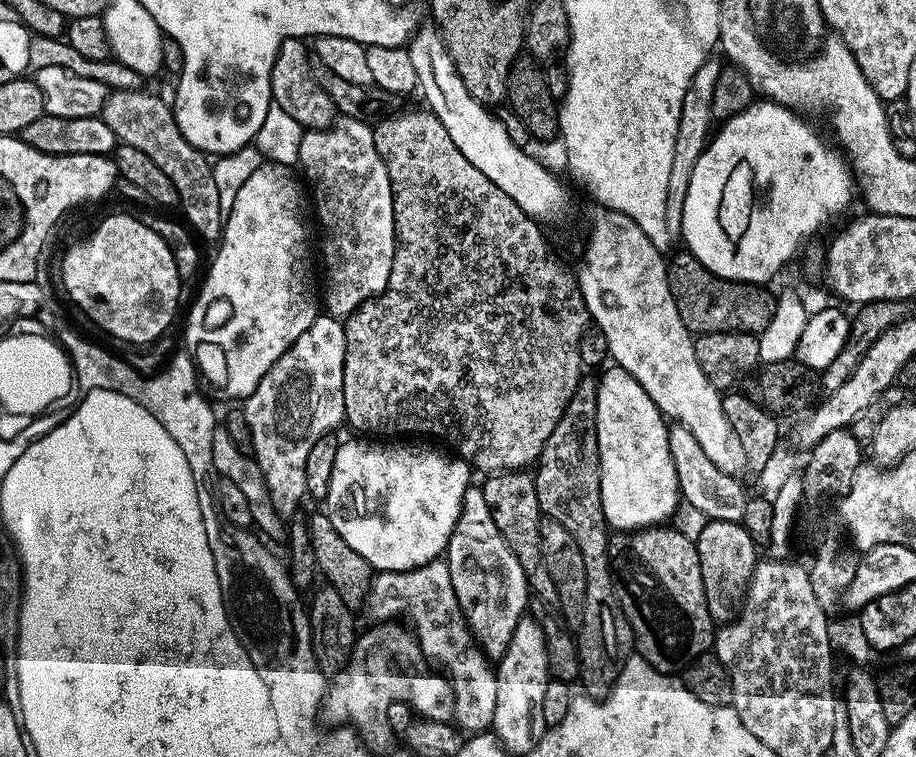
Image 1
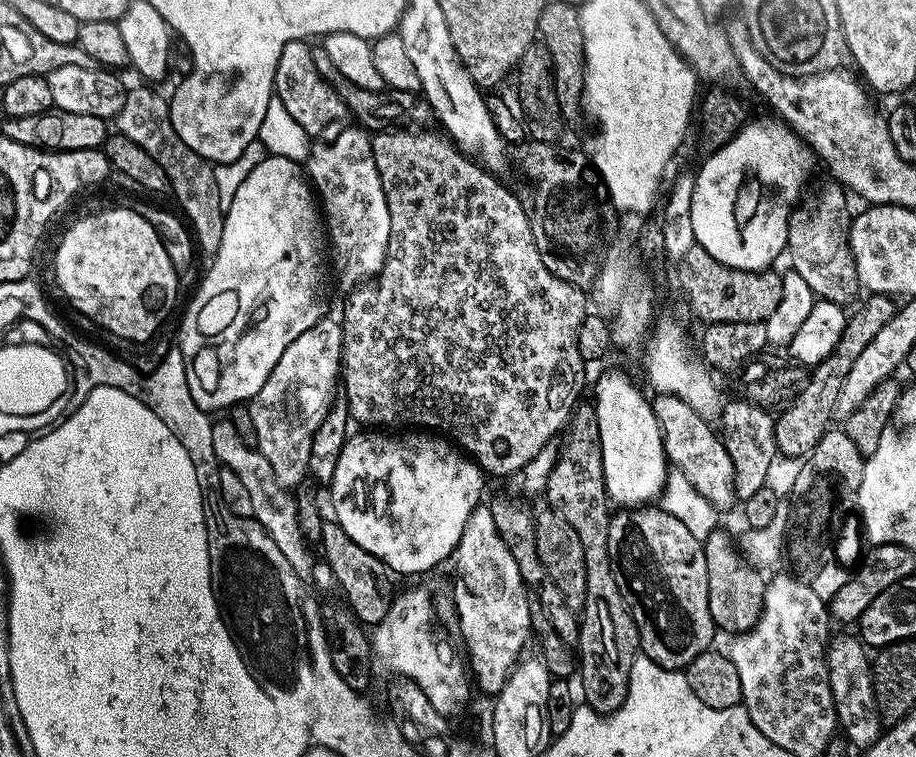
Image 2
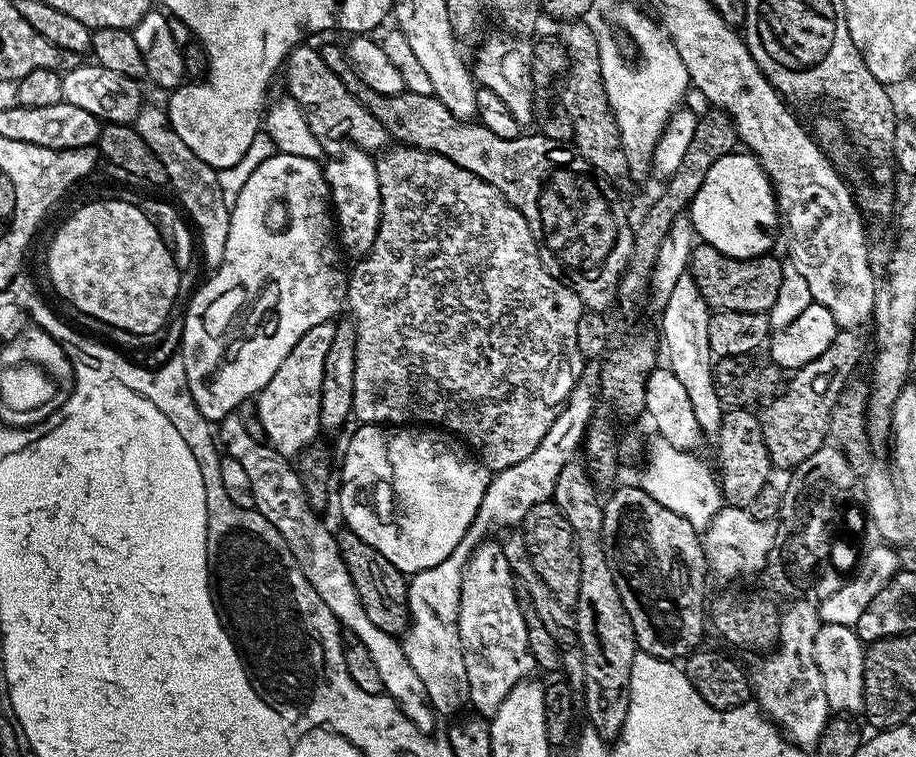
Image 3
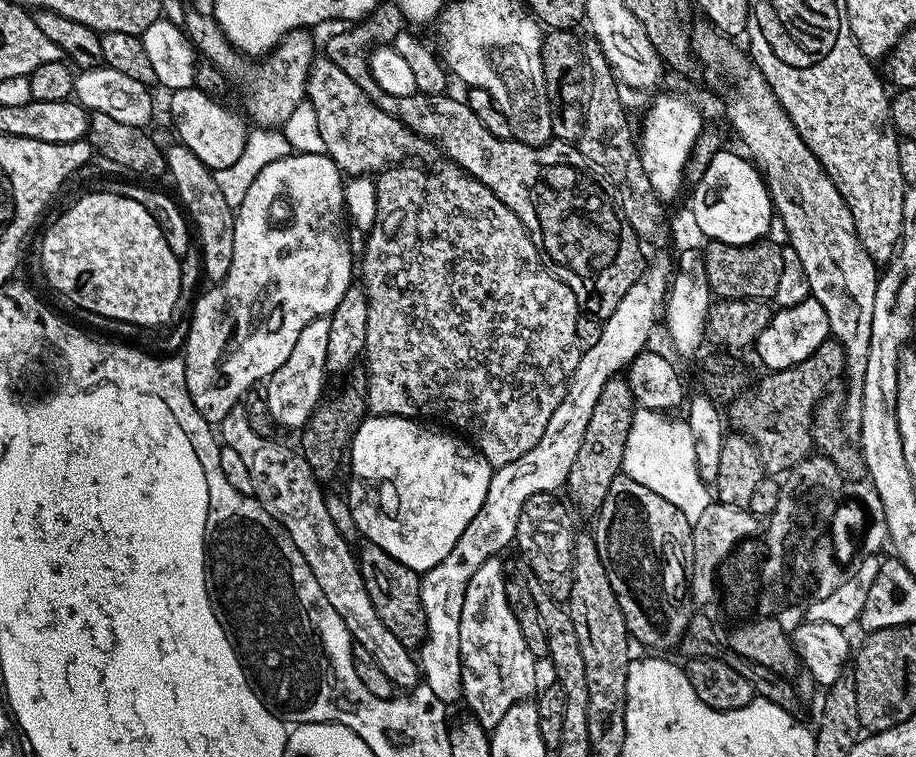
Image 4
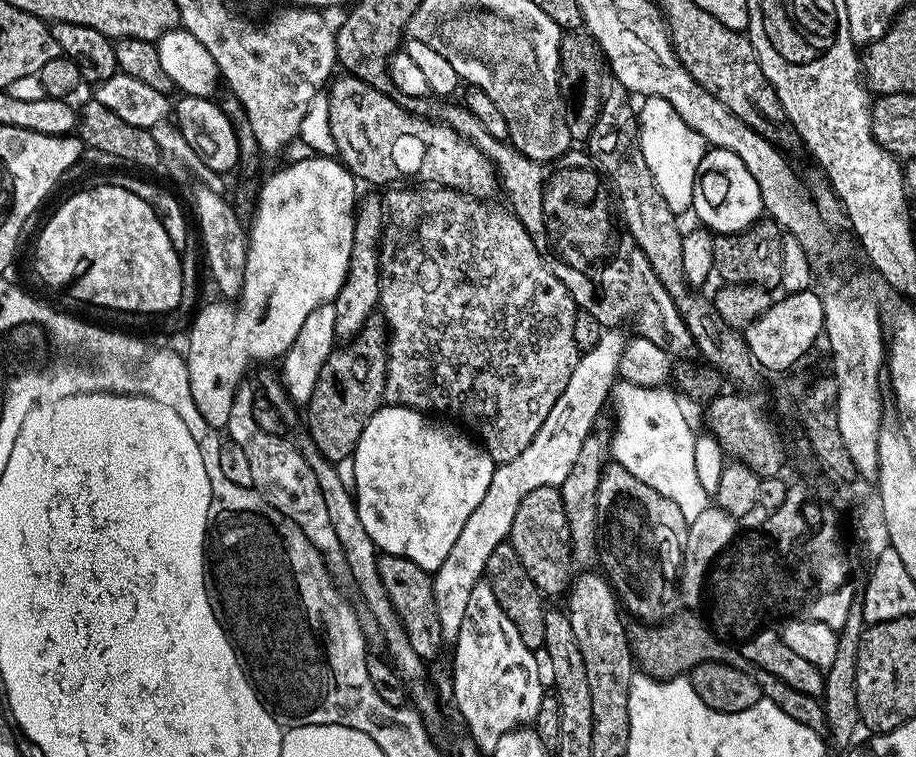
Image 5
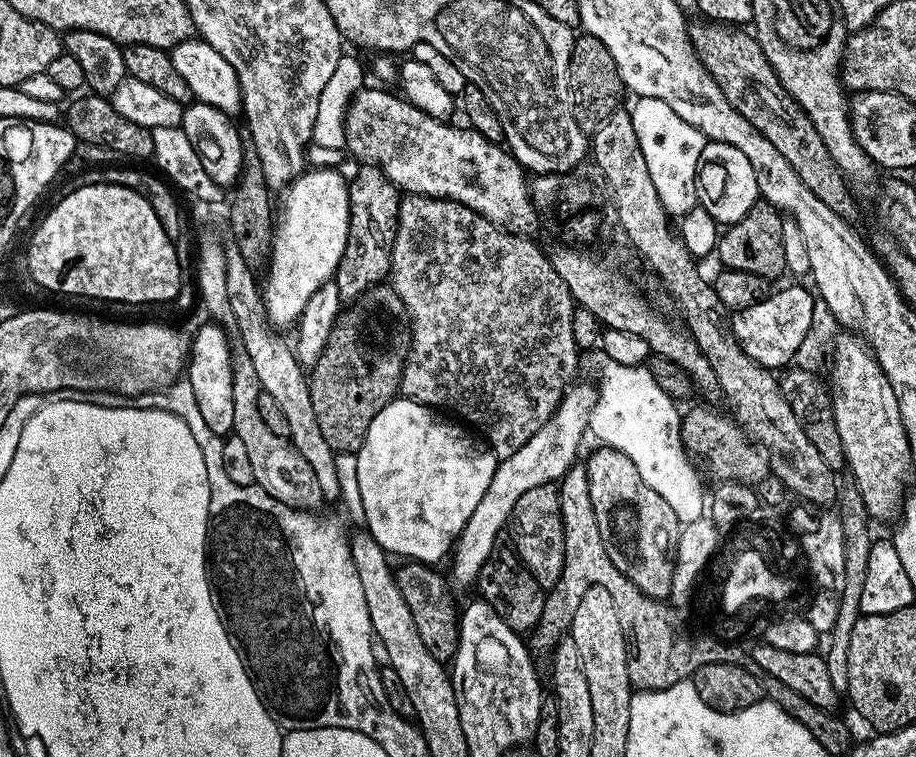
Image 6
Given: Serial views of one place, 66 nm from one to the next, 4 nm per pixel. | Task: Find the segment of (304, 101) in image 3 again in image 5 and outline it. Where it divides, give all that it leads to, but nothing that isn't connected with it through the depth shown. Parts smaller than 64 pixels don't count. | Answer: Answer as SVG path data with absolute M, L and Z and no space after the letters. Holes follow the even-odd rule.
M344 74L327 89L329 128L337 144L335 155L357 181L400 182L403 176L420 175L425 185L453 188L477 198L492 198L498 192L498 173L484 153L432 118L417 116L391 100L384 90L370 86L355 74Z

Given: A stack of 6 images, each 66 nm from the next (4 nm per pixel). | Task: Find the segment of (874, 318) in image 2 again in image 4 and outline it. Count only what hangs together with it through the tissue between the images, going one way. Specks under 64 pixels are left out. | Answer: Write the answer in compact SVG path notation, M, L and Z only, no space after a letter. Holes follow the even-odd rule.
M826 339L810 358L792 368L768 372L760 385L749 387L737 400L727 405L726 416L735 431L747 436L760 451L765 473L787 474L813 451L813 417L825 393L836 379L845 375L846 354L834 339Z

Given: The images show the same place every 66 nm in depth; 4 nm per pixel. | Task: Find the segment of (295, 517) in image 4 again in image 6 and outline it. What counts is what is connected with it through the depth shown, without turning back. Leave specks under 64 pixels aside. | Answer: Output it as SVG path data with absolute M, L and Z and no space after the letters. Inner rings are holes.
M240 354L232 362L232 389L234 390L234 426L232 432L242 438L246 445L246 454L250 457L250 467L254 469L256 485L266 490L278 502L289 504L292 508L316 510L322 504L324 495L318 486L318 478L314 478L314 470L306 463L306 458L298 454L287 436L274 434L262 422L262 414L258 414L258 394L262 391L258 382L258 370L254 370L254 362Z

